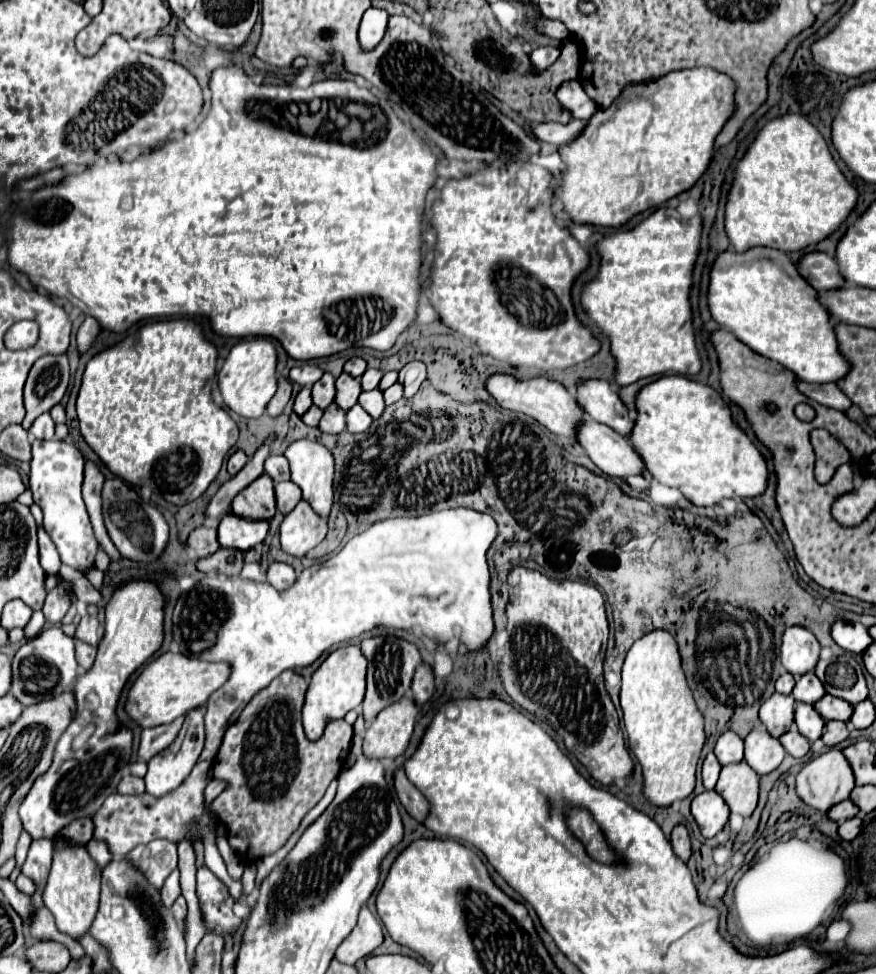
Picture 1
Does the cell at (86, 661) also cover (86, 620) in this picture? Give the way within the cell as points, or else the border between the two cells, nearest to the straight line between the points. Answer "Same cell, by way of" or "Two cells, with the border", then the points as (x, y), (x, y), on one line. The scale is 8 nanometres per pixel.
Two cells, with the border (75, 638), (77, 638), (79, 641), (83, 641), (83, 643), (88, 643), (93, 647), (97, 647)

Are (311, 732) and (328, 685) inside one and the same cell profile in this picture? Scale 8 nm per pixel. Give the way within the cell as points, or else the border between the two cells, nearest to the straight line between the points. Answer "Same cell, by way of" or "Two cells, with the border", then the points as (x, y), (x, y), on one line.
Same cell, by way of (320, 711)

